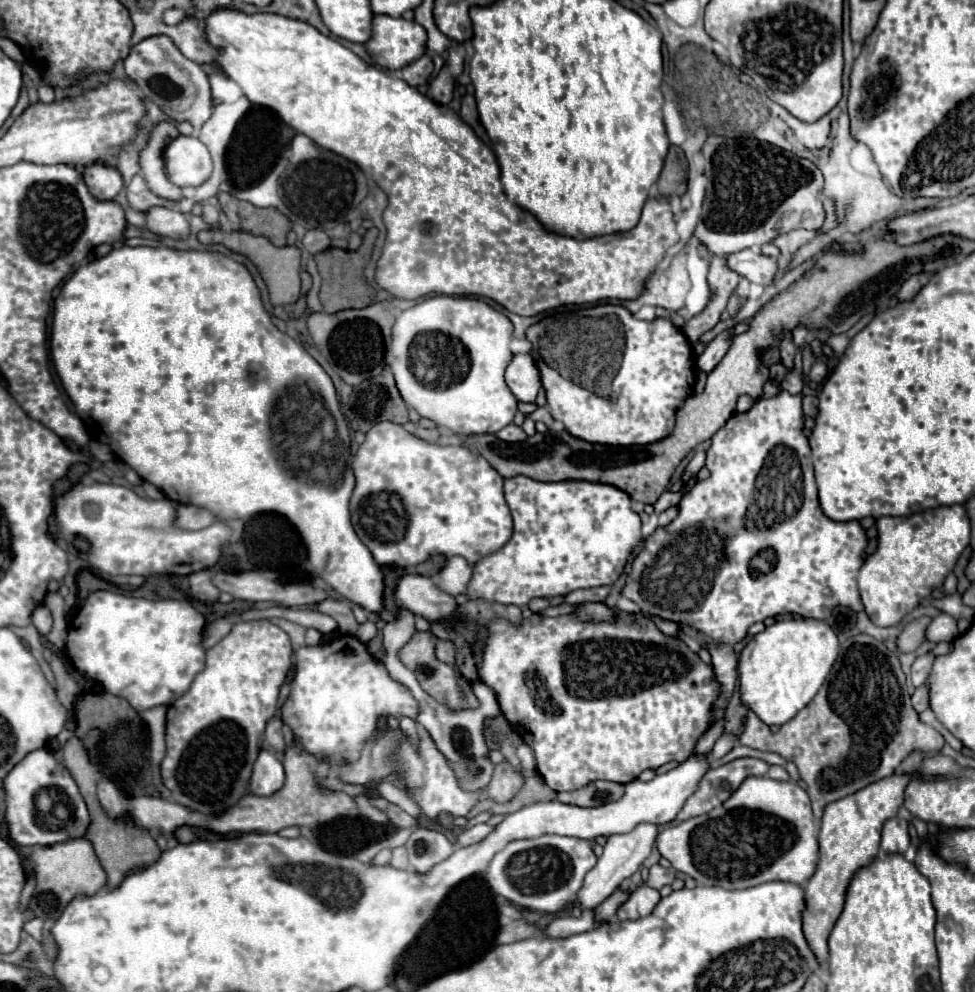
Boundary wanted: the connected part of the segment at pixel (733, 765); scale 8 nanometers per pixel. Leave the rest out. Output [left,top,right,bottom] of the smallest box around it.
[671,758,769,824]

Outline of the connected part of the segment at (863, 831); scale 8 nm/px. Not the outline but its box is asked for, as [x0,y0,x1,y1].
[803,776,911,966]

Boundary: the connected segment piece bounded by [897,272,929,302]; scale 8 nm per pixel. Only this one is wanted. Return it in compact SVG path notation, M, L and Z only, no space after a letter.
M921 272L919 276L911 276L909 280L905 280L905 282L903 282L903 288L901 288L899 294L897 294L899 302L913 300L913 298L919 294L919 290L921 290L927 282L929 282L929 274L925 274L925 272Z

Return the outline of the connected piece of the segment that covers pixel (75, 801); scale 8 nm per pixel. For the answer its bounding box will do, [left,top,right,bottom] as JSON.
[3,750,89,846]

